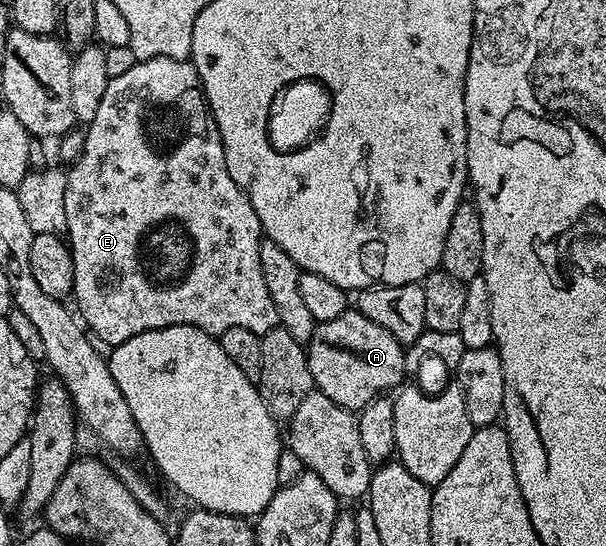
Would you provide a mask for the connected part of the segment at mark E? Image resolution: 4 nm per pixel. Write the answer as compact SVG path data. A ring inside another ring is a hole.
M140 60L132 66L132 70L119 76L111 76L108 90L104 90L104 102L100 102L100 110L96 110L96 118L92 118L92 122L85 125L82 152L69 168L65 173L64 205L67 228L64 236L70 245L74 263L72 300L78 303L76 312L81 323L99 341L102 339L107 346L123 344L136 334L177 324L196 326L211 334L219 334L232 326L244 327L259 334L279 327L276 306L272 306L272 294L268 294L268 286L264 286L264 274L260 271L260 246L264 239L260 218L256 218L252 202L242 193L240 186L232 182L232 174L228 174L228 162L224 158L218 123L210 112L210 105L207 104L206 94L202 90L202 80L190 60Z

